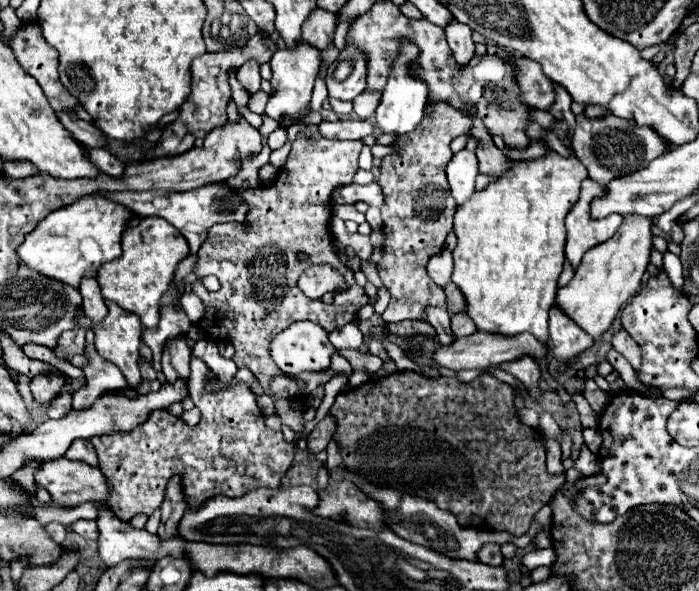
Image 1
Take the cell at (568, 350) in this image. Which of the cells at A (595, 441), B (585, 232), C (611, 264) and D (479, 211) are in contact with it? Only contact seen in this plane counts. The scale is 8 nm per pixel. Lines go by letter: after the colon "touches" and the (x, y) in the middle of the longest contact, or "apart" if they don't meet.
A: apart
B: apart
C: touches (574, 321)
D: touches (547, 324)

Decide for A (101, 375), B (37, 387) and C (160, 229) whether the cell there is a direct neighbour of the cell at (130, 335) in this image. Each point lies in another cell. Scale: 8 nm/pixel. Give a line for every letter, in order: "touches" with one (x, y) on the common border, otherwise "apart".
A: touches (114, 365)
B: apart
C: touches (128, 310)

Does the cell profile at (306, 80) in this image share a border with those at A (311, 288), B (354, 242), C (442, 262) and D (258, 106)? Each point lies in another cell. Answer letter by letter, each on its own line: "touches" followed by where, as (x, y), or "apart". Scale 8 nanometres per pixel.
A: apart
B: apart
C: apart
D: touches (266, 103)

